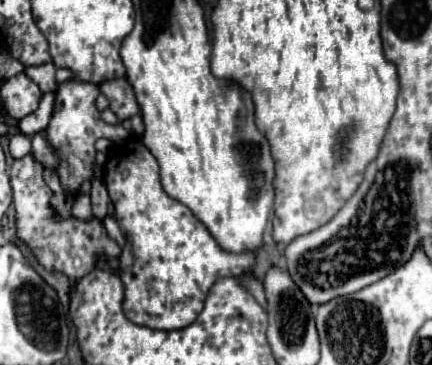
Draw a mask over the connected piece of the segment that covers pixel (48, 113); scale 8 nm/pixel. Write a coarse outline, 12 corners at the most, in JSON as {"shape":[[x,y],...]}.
{"shape":[[54,93],[42,95],[38,109],[20,121],[24,135],[42,133],[54,109]]}

